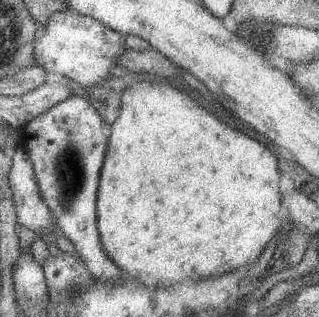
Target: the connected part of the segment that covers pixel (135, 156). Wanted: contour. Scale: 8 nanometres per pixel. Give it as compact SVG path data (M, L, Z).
M129 78L127 86L122 89L119 115L114 123L107 127L107 132L107 146L96 192L96 229L104 253L116 263L116 267L128 271L132 277L136 277L144 285L164 287L170 283L178 283L182 277L208 277L208 275L216 275L216 273L226 273L226 271L236 269L238 265L246 263L250 257L256 257L262 251L262 247L266 245L266 241L270 241L274 237L274 233L278 229L279 219L276 217L276 213L280 211L284 183L276 158L262 143L238 133L236 129L224 125L214 115L204 111L198 103L194 103L194 99L190 99L186 93L182 93L182 89L178 90L178 86L170 87L160 79L149 83Z

